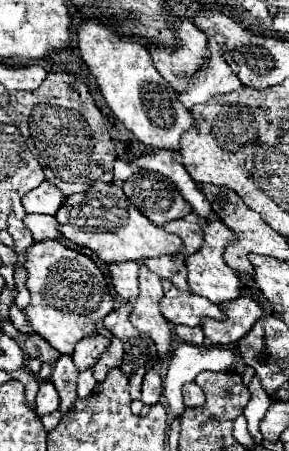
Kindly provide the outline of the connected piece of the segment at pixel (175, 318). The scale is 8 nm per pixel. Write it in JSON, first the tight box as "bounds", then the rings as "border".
{"bounds":[160,279,226,327],"border":[[[162,279],[162,287],[164,287],[164,299],[160,303],[162,305],[160,311],[170,323],[196,327],[206,317],[212,317],[218,321],[226,319],[220,305],[214,305],[212,301],[208,301],[204,297],[194,295],[190,291],[180,291],[166,279]]]}

